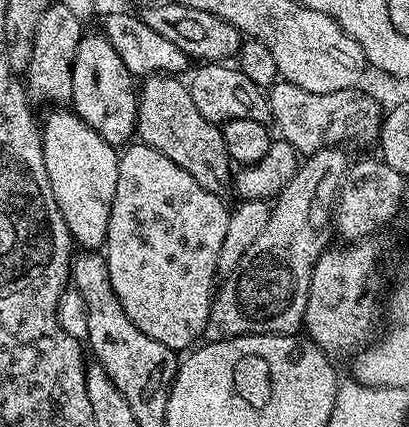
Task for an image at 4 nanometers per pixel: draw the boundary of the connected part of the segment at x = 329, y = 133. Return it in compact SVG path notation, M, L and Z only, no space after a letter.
M279 79L271 85L267 102L271 108L271 121L279 128L278 136L287 141L300 155L319 152L331 146L342 146L342 141L371 141L379 135L385 116L384 106L379 106L367 93L358 88L332 93L310 93L305 87Z

